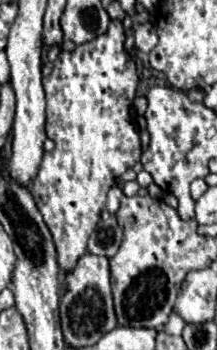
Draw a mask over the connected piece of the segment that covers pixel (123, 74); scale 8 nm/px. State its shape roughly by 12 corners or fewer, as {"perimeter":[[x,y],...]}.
{"perimeter":[[125,32],[61,50],[29,190],[61,274],[141,158]]}

